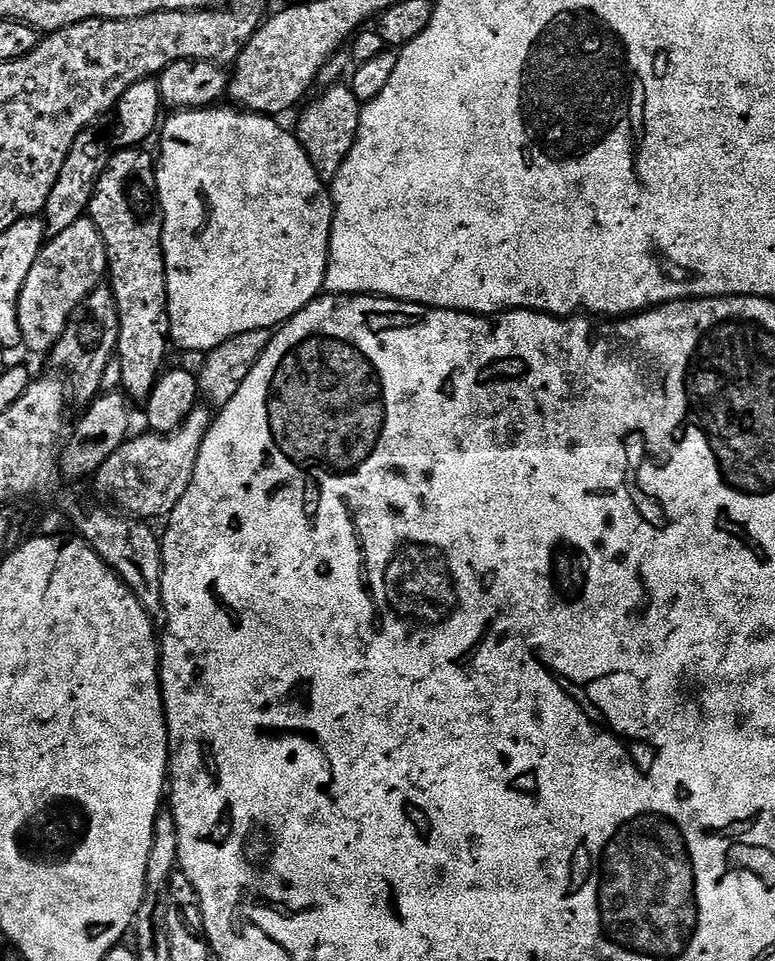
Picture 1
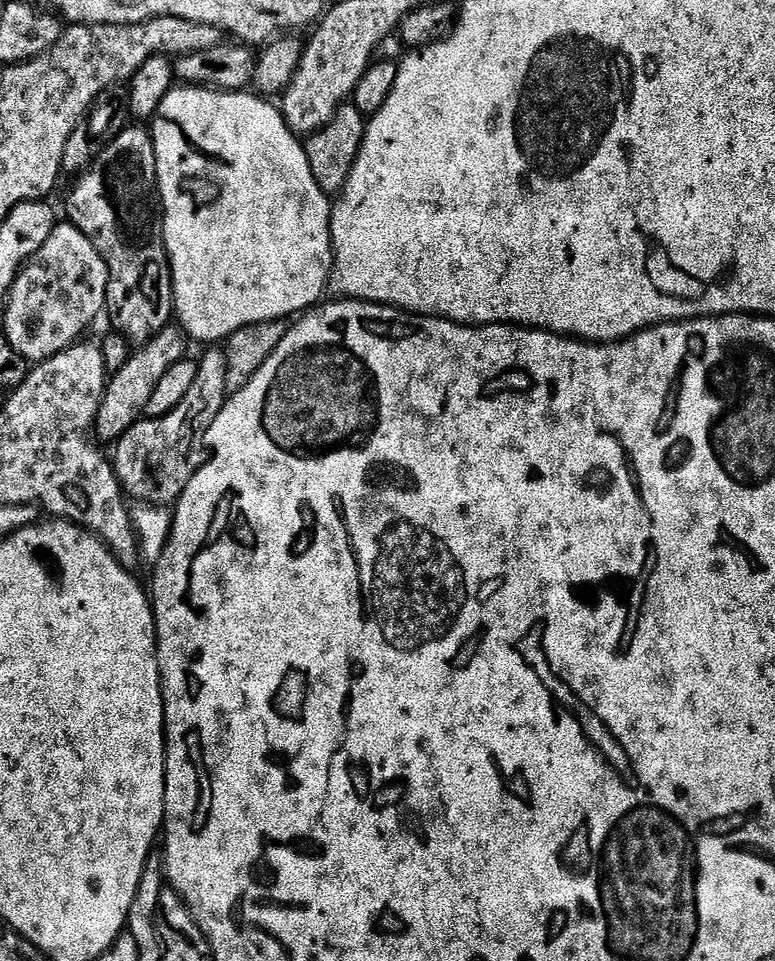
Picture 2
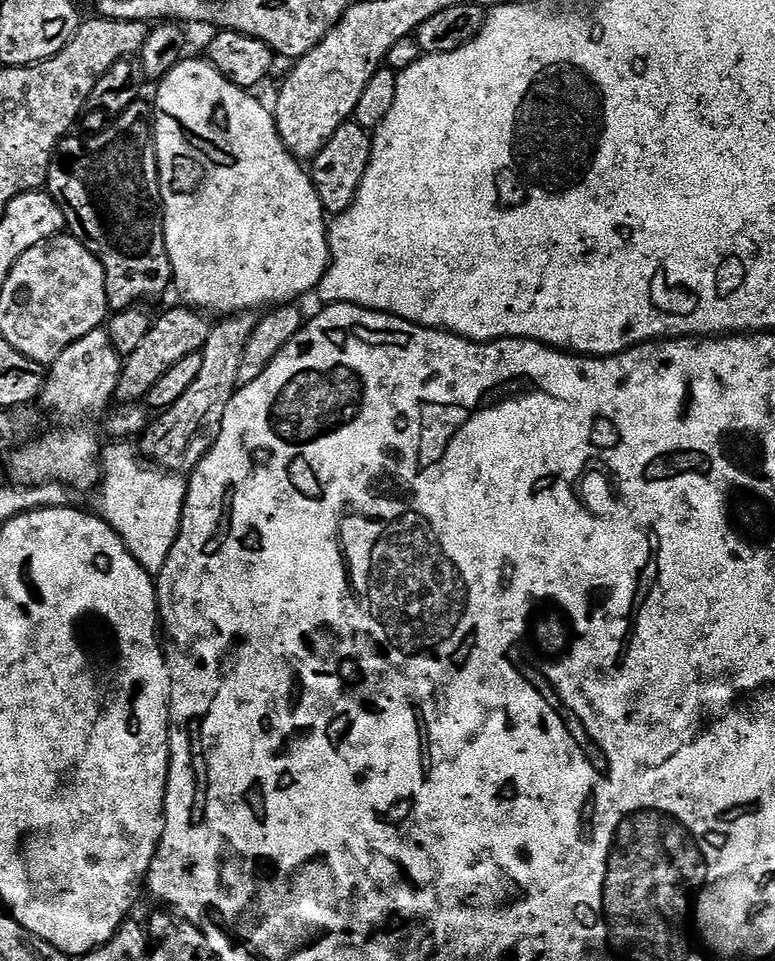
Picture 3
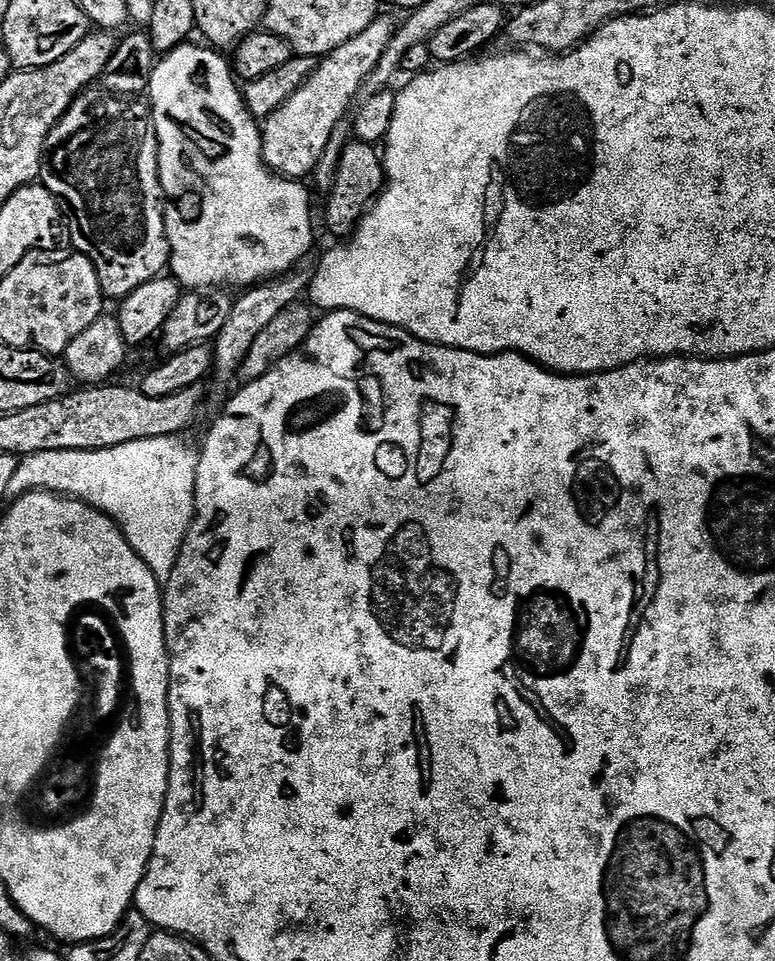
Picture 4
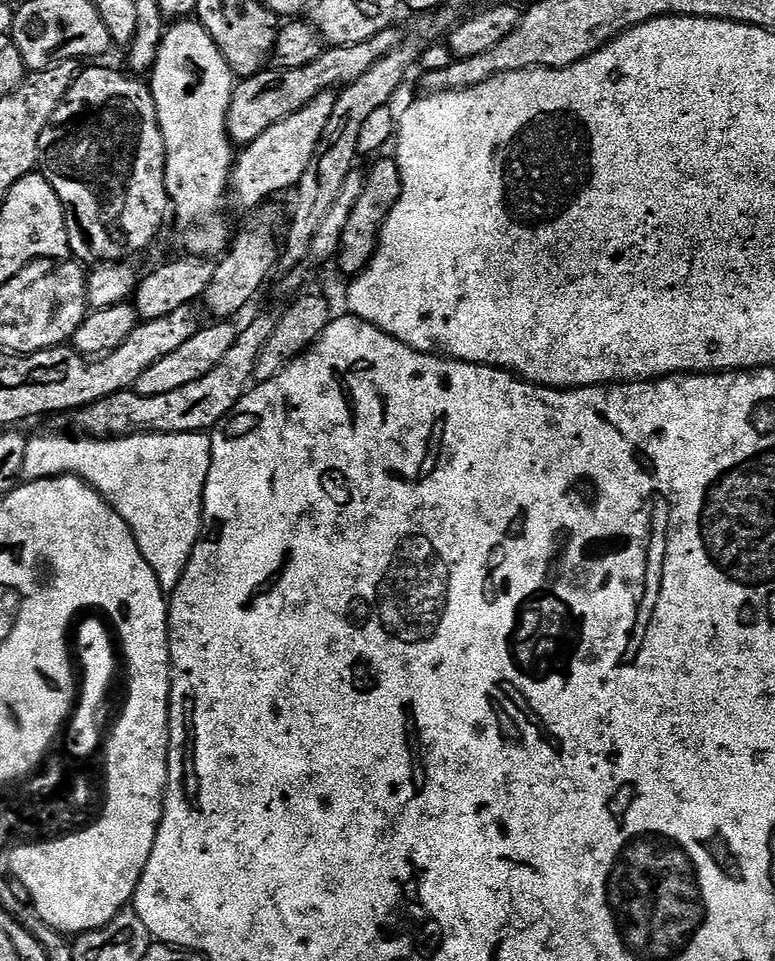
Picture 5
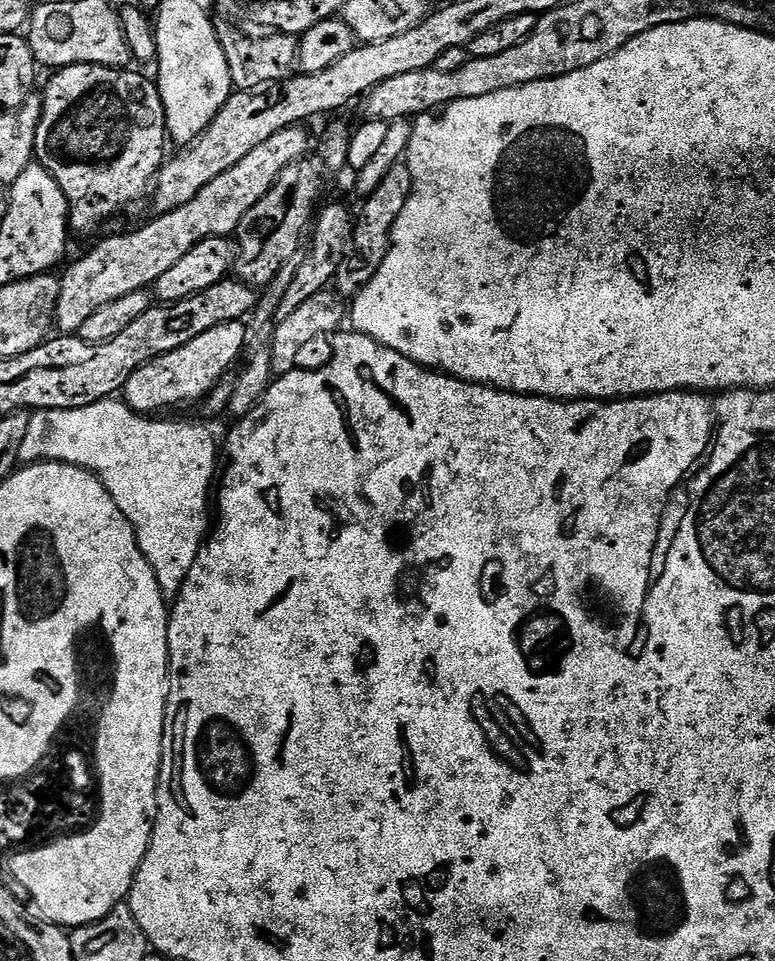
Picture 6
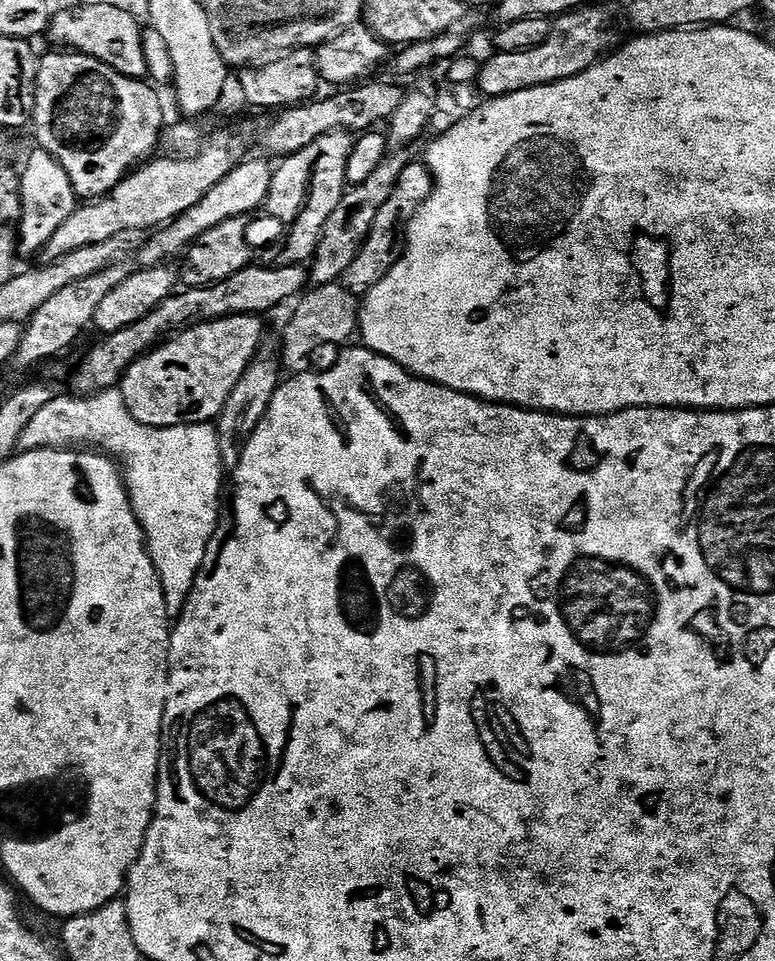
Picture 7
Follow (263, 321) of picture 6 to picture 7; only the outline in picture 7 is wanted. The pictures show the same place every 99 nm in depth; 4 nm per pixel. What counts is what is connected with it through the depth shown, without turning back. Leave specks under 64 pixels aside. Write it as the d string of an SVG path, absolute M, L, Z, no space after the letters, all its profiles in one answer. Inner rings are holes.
M272 338L265 339L250 362L250 366L246 366L242 378L238 378L238 386L234 386L234 390L230 390L230 398L226 400L226 406L216 419L220 462L225 469L234 470L241 460L241 450L248 440L249 434L257 428L258 422L269 409L274 394L280 388L282 383L280 372L282 373L281 349L278 347L277 341L275 344Z

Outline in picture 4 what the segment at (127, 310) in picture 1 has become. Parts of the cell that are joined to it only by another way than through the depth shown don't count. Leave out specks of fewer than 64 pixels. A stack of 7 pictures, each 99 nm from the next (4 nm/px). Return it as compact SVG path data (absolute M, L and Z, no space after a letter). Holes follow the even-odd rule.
M93 86L85 90L70 106L70 110L66 110L63 118L50 130L44 143L44 157L40 163L38 180L46 190L50 190L50 194L56 200L60 201L66 221L67 239L72 239L71 247L75 251L90 258L90 262L98 274L100 289L109 301L119 302L126 294L130 294L130 290L138 290L138 286L165 275L172 258L172 247L168 245L168 231L164 225L164 191L160 189L160 144L156 140L156 128L152 125L152 109L143 99L125 98L114 92L105 92L100 86Z

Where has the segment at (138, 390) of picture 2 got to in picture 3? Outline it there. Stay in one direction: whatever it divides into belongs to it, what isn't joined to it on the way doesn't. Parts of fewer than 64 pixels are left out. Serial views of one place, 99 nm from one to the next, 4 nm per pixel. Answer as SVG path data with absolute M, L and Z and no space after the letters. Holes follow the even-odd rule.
M191 306L168 308L161 316L153 319L145 340L137 346L134 354L123 357L115 399L120 404L134 404L143 401L154 390L154 382L162 378L177 362L182 362L186 354L201 351L204 343L210 337L213 325L207 315L201 314Z

